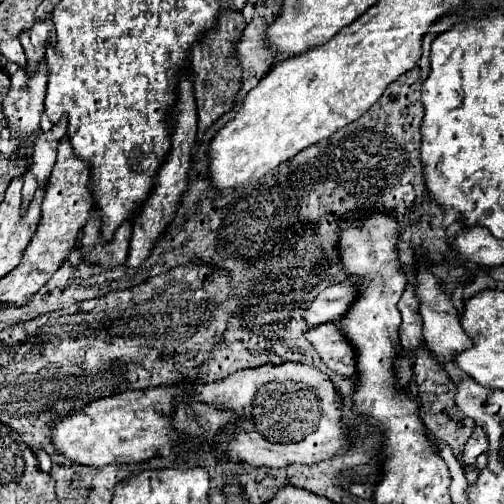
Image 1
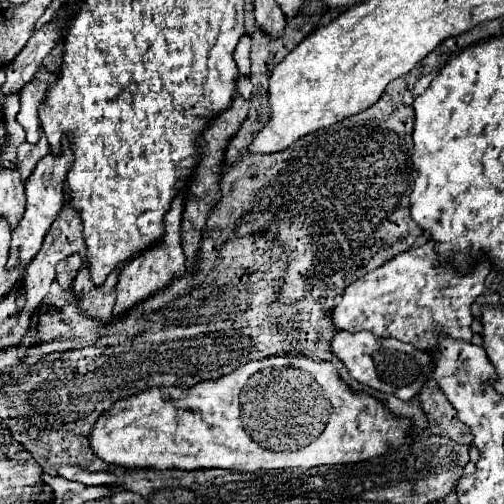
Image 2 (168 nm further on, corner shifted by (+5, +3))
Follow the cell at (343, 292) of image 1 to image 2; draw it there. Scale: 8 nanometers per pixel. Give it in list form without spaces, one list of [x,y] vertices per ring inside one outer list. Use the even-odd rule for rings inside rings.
[[[429,241],[423,247],[409,249],[409,253],[401,253],[387,265],[381,265],[351,283],[331,317],[337,329],[371,331],[377,337],[395,337],[403,343],[415,345],[417,349],[435,353],[437,337],[471,341],[471,305],[483,293],[487,273],[487,261],[477,263],[467,275],[453,273],[449,265],[439,265],[439,257]]]

